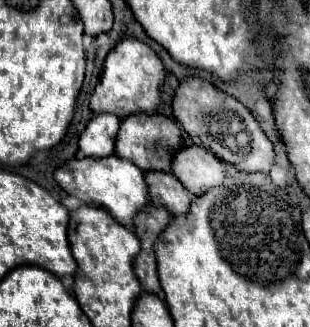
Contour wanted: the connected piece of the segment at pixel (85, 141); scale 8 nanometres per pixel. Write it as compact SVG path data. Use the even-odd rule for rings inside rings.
M97 114L91 118L79 138L81 156L105 158L115 152L115 140L119 134L121 120L111 114Z

